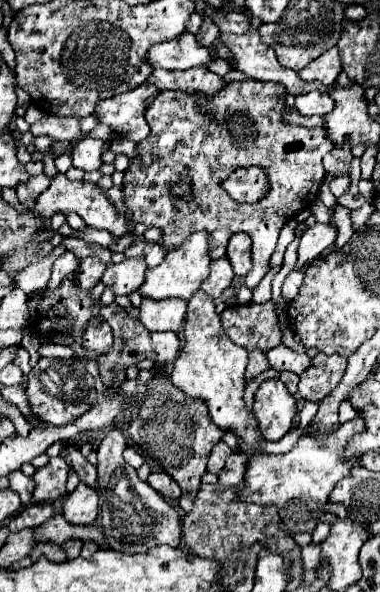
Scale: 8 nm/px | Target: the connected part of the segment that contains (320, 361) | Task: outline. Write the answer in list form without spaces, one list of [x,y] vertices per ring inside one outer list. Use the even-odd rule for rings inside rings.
[[[318,353],[312,359],[312,365],[300,377],[300,385],[298,385],[300,397],[316,403],[322,401],[334,389],[334,385],[342,379],[344,369],[346,369],[346,357],[340,357],[340,355],[326,357]]]

